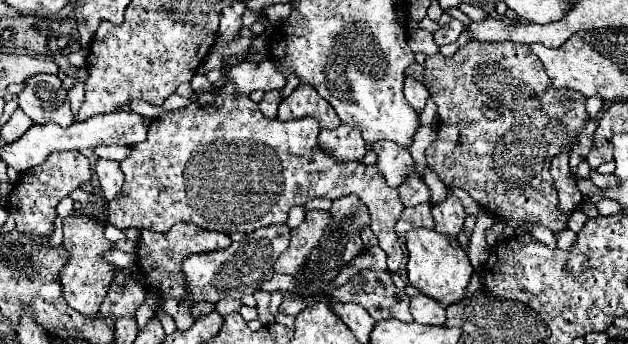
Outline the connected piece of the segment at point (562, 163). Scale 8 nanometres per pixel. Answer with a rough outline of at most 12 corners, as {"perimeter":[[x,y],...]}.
{"perimeter":[[569,152],[551,160],[551,176],[563,212],[581,206],[583,196],[569,168]]}

